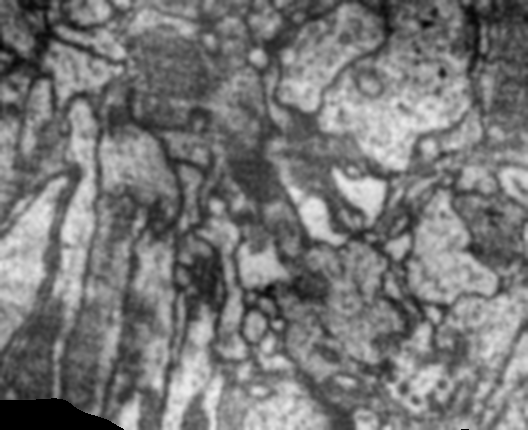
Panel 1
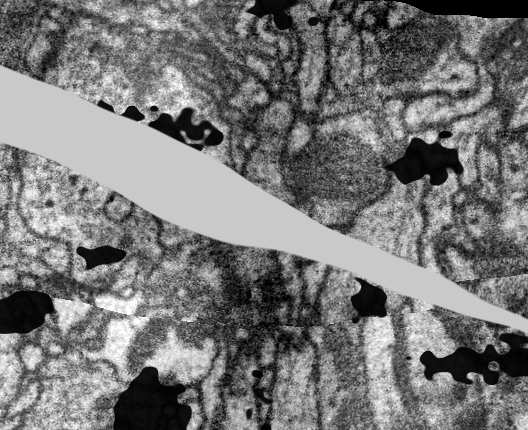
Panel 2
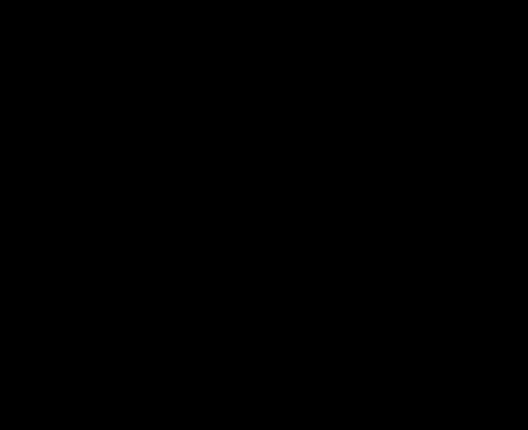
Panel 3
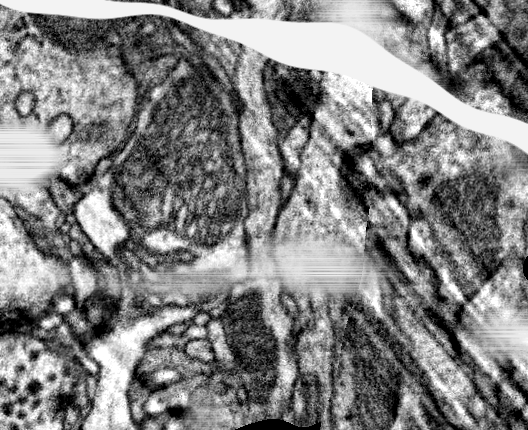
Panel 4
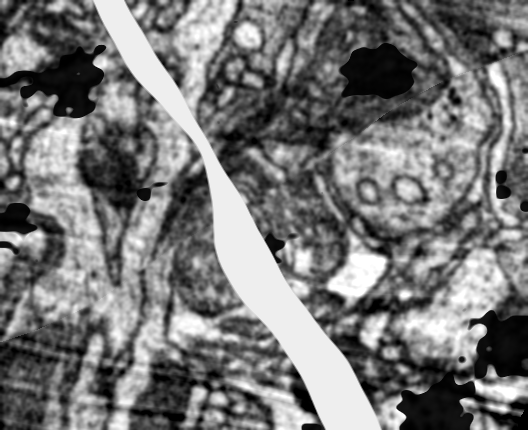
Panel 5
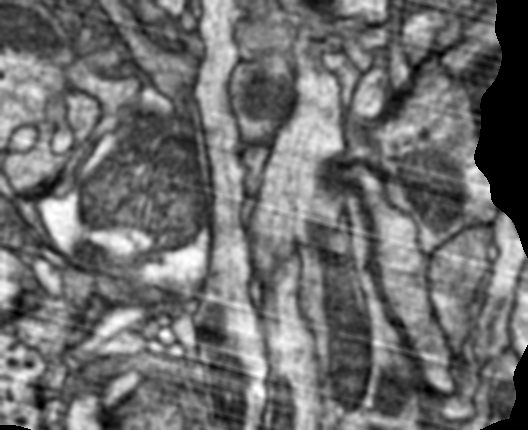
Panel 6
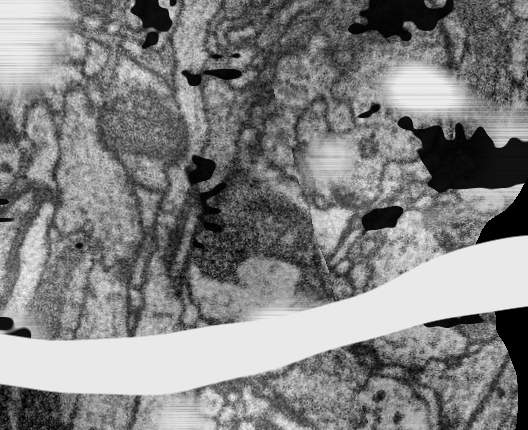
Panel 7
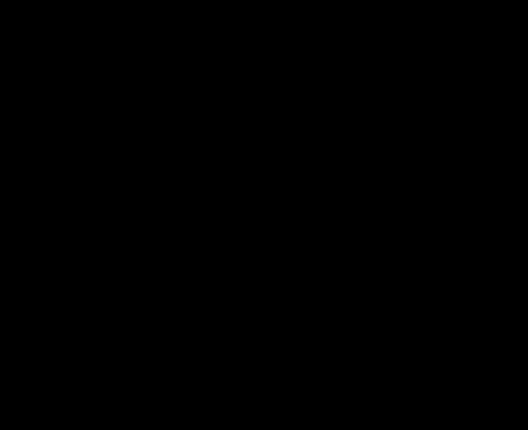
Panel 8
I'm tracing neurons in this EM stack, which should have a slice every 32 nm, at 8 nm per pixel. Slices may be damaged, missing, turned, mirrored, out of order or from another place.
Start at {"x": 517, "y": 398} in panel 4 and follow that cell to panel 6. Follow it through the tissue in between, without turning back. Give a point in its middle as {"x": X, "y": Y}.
{"x": 492, "y": 340}

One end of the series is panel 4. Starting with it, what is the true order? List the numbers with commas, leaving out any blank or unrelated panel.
4, 5, 6, 7, 2, 1

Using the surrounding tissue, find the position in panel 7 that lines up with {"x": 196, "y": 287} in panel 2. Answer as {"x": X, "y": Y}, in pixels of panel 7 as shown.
{"x": 260, "y": 217}

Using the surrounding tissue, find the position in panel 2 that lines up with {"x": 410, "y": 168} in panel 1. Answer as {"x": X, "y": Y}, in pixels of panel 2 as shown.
{"x": 71, "y": 278}

